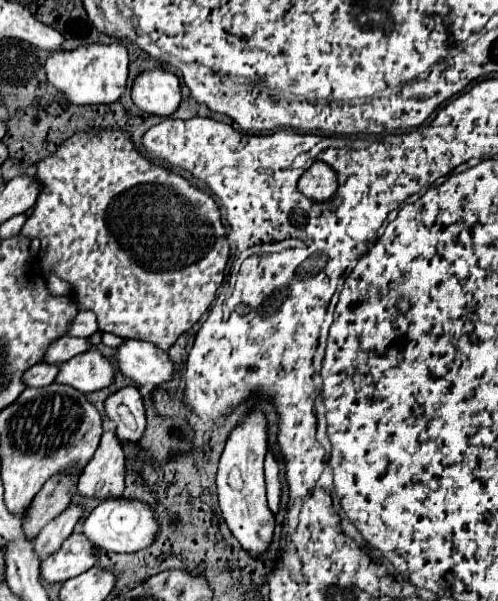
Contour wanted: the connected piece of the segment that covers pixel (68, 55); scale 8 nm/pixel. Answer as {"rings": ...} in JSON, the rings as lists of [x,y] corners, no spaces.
{"rings":[[[121,42],[85,44],[75,50],[57,50],[45,60],[49,82],[61,90],[71,104],[111,104],[121,98],[127,84],[127,48]]]}

